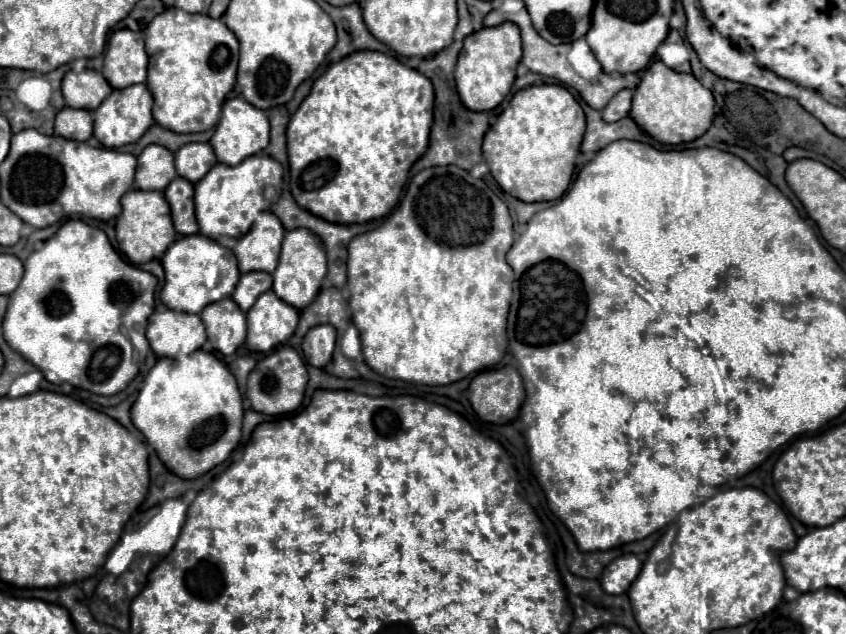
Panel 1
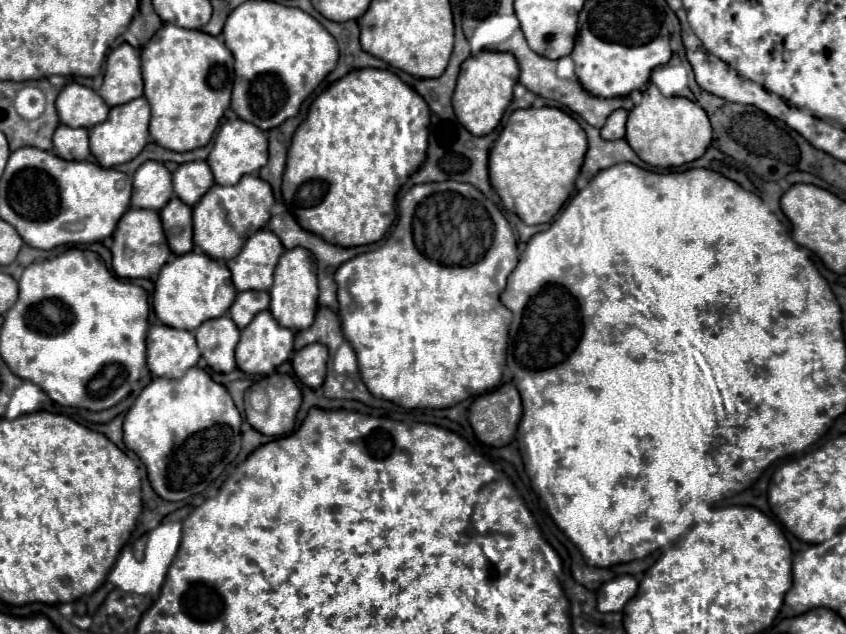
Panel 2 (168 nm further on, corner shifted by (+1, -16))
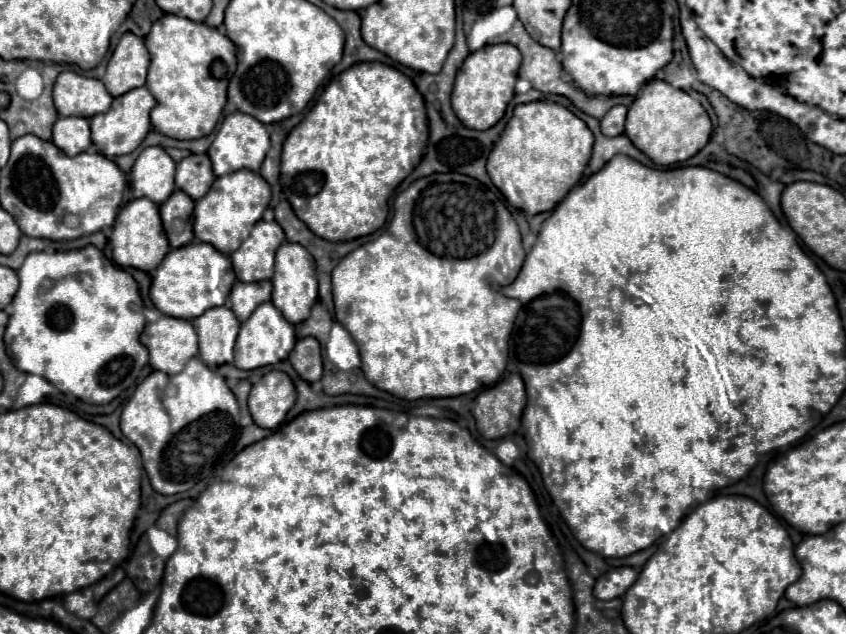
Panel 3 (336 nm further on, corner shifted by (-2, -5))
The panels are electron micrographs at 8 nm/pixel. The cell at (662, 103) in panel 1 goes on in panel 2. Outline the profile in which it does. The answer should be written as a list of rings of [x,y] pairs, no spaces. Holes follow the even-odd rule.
[[[648,84],[642,94],[642,102],[628,114],[626,122],[626,140],[634,152],[658,168],[682,166],[700,158],[712,142],[712,126],[704,108],[682,96],[664,96],[654,84]]]

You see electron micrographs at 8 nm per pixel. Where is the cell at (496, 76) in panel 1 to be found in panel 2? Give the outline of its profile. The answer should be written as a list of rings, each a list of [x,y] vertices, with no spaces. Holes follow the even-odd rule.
[[[482,50],[470,56],[468,60],[464,60],[456,90],[452,96],[452,106],[458,122],[474,136],[484,136],[492,132],[502,120],[502,114],[512,100],[512,90],[516,80],[518,80],[518,62],[510,52]]]

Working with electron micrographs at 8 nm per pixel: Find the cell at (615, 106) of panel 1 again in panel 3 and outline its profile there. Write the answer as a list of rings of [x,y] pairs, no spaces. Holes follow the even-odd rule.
[[[615,105],[613,109],[609,109],[609,113],[601,119],[601,133],[605,133],[607,137],[621,135],[625,129],[625,115],[627,115],[625,105]]]

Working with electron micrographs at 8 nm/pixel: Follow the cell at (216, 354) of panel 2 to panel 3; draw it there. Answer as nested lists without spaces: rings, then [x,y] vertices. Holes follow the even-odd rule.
[[[229,307],[207,309],[201,317],[193,319],[199,337],[199,355],[205,365],[219,367],[233,363],[233,345],[239,333],[239,321]]]

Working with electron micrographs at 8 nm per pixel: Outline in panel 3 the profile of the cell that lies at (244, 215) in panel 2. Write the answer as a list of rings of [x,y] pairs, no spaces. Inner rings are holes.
[[[241,169],[237,173],[229,173],[225,177],[217,177],[211,185],[209,193],[195,201],[195,239],[211,243],[221,253],[229,255],[239,249],[241,241],[249,237],[253,225],[261,221],[263,211],[271,201],[271,187],[269,183],[249,169]]]

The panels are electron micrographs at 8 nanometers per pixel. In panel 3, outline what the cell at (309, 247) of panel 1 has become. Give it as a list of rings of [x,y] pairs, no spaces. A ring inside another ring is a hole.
[[[283,243],[275,255],[275,275],[271,283],[273,283],[271,301],[281,311],[281,315],[293,325],[305,321],[309,317],[313,303],[317,301],[317,277],[315,277],[315,261],[311,253],[303,245]]]

